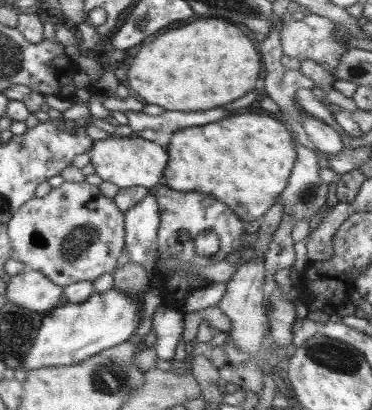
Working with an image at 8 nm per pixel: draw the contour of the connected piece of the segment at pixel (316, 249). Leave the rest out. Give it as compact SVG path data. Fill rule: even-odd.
M338 202L329 213L324 214L315 230L306 237L305 247L309 262L320 262L333 258L333 237L338 227L347 219L354 209L349 203Z

